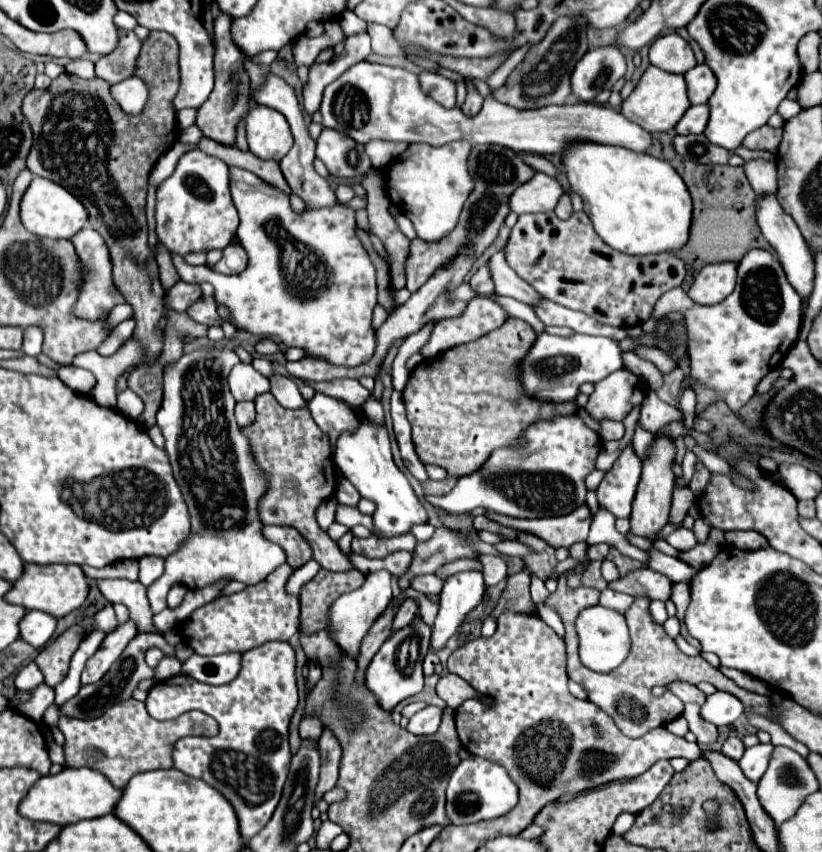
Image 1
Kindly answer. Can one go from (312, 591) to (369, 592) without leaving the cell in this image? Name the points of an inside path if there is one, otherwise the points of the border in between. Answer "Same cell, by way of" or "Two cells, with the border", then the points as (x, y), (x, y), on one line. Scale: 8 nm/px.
Two cells, with the border (326, 631), (331, 604), (339, 596), (360, 588), (365, 581), (365, 575)

